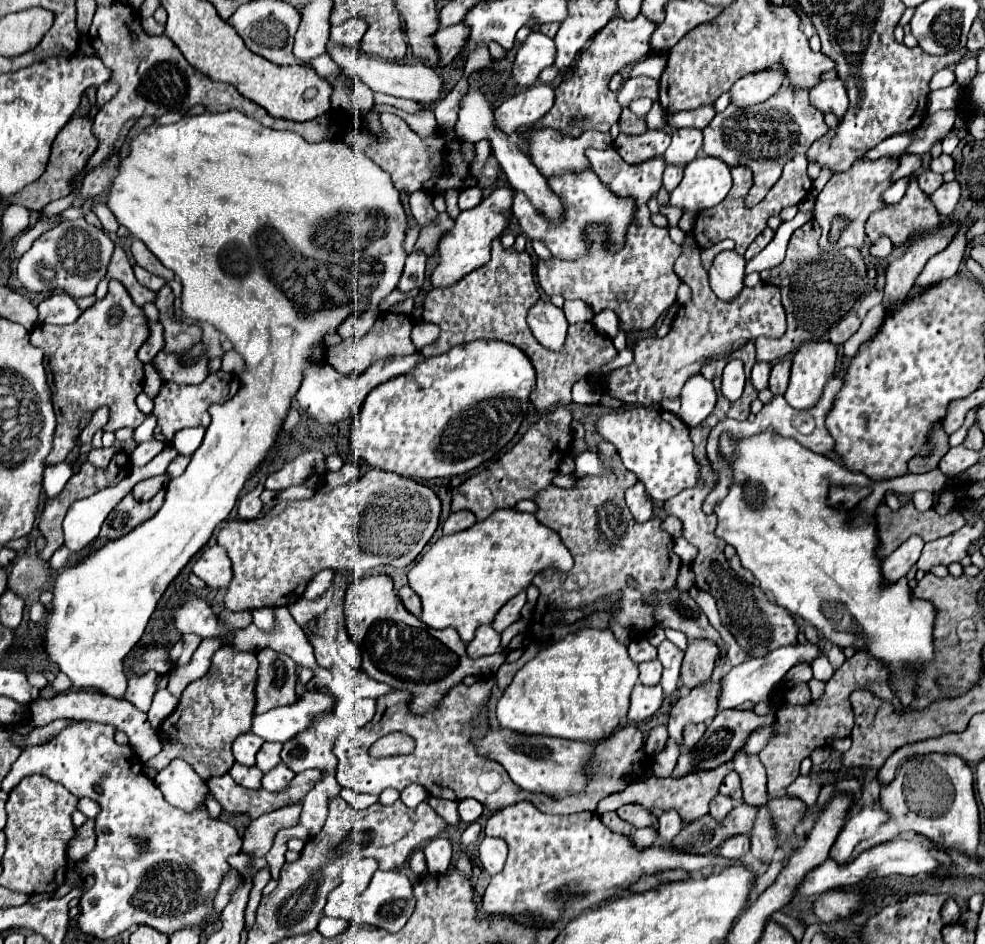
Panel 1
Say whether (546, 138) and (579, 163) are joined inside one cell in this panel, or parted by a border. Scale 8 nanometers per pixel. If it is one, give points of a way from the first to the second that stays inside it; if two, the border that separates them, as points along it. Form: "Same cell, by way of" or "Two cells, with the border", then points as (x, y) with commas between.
Same cell, by way of (563, 151)

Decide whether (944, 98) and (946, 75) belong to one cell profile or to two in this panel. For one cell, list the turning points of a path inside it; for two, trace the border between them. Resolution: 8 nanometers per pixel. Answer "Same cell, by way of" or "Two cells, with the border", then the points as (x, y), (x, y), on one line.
Two cells, with the border (930, 90), (946, 89), (947, 87), (950, 87), (951, 85), (953, 85), (953, 83), (956, 82)

